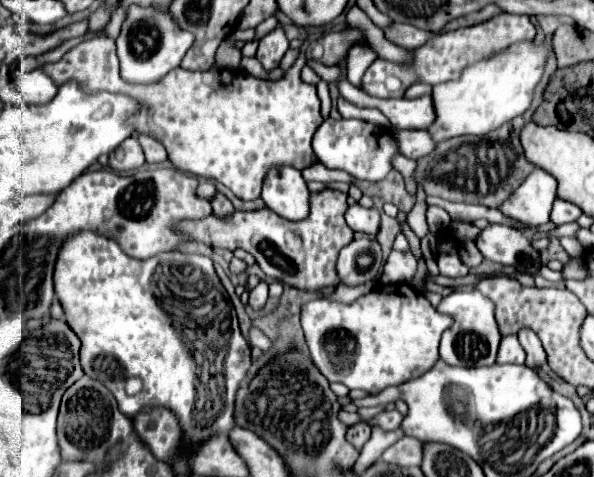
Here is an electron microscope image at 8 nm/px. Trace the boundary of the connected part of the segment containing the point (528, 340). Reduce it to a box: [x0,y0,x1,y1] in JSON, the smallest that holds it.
[518,328,546,370]

